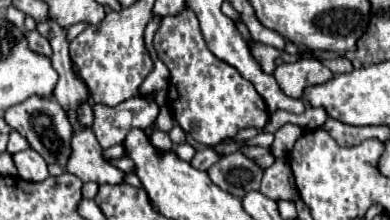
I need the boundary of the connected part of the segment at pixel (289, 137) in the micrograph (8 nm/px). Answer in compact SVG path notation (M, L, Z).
M286 123L282 125L274 135L274 143L272 143L272 153L274 157L286 157L290 153L290 149L294 147L294 143L298 141L298 137L302 137L304 129L300 125L294 125L294 123Z

